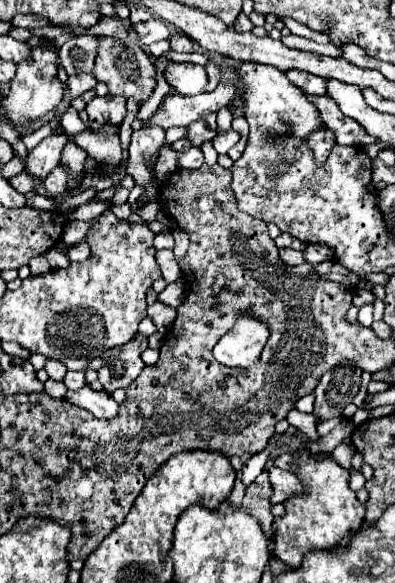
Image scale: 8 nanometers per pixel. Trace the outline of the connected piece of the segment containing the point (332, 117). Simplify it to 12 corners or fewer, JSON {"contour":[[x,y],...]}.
{"contour":[[309,96],[335,132],[337,144],[379,142],[357,120],[343,116],[329,96]]}

